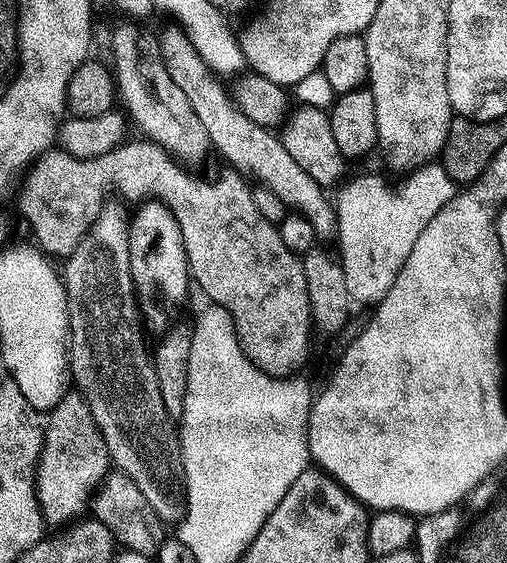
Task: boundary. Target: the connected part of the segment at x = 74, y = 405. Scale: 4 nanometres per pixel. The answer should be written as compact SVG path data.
M64 392L63 398L46 414L43 426L43 450L35 471L35 494L39 510L48 526L63 527L88 512L93 494L112 468L105 439L89 411L82 393Z

